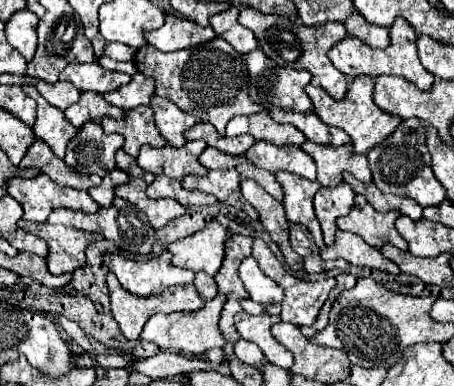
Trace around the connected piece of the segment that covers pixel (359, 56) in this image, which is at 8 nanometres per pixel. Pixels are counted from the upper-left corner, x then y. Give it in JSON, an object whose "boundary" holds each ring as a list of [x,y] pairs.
{"boundary":[[[397,18],[393,22],[393,26],[389,28],[389,46],[385,50],[379,48],[371,48],[367,46],[363,40],[355,38],[355,36],[345,36],[343,42],[337,42],[337,46],[333,46],[329,50],[329,60],[335,64],[337,70],[341,70],[343,74],[347,74],[349,78],[355,78],[357,74],[365,74],[365,76],[381,76],[381,74],[389,74],[389,76],[403,76],[405,80],[413,82],[417,88],[421,90],[429,90],[435,76],[429,74],[417,56],[417,48],[415,48],[415,40],[417,40],[417,32],[413,30],[413,26],[405,20],[405,18]]]}

